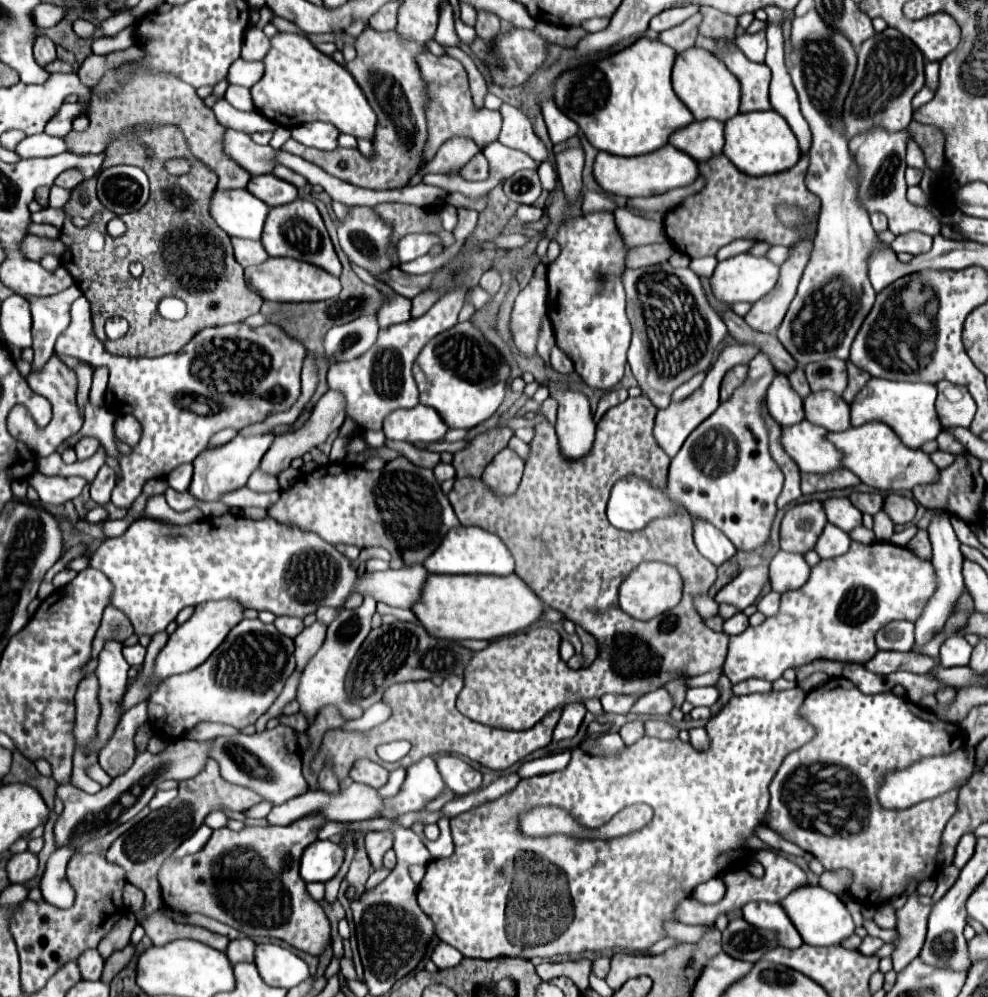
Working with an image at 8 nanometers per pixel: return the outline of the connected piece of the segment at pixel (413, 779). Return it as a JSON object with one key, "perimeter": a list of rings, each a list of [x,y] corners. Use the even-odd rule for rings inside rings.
{"perimeter":[[[426,756],[406,768],[406,780],[396,796],[384,800],[384,810],[380,818],[398,818],[400,814],[422,810],[432,798],[442,794],[444,782],[436,770],[434,758]]]}

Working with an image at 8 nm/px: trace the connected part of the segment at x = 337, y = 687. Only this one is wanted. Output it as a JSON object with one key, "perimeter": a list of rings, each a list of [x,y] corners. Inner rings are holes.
{"perimeter":[[[368,596],[368,598],[364,598],[364,604],[356,610],[342,608],[338,618],[328,626],[324,646],[316,652],[314,658],[310,658],[308,666],[304,668],[300,686],[298,686],[298,696],[296,696],[296,700],[300,702],[300,712],[304,712],[310,720],[314,720],[318,710],[326,704],[336,704],[344,718],[360,718],[362,716],[362,708],[352,704],[344,694],[344,678],[346,678],[346,672],[350,668],[354,654],[358,652],[358,648],[362,646],[362,642],[366,640],[366,636],[370,632],[370,620],[372,620],[374,612],[376,612],[376,600]]]}

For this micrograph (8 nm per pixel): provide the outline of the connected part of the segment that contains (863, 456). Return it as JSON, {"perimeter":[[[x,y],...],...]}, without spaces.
{"perimeter":[[[868,422],[860,428],[848,428],[844,432],[828,432],[826,438],[842,452],[844,468],[852,470],[864,484],[898,492],[912,490],[918,484],[928,484],[938,478],[938,468],[932,464],[930,456],[922,450],[912,450],[900,442],[900,438],[880,422]]]}

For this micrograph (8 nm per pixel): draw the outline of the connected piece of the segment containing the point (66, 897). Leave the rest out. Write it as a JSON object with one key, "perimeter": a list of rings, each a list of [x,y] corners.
{"perimeter":[[[68,846],[54,850],[46,862],[46,870],[40,880],[42,898],[58,908],[68,908],[74,902],[74,890],[72,886],[68,886],[66,880],[66,864],[72,854],[74,850]]]}

